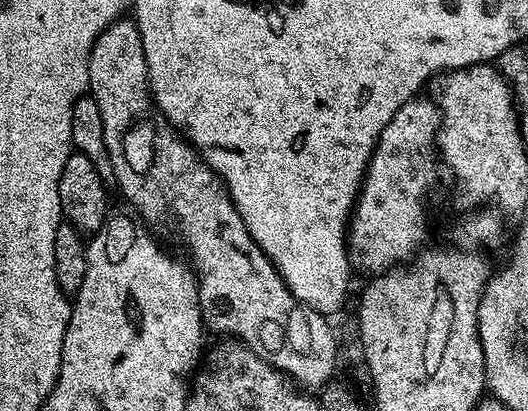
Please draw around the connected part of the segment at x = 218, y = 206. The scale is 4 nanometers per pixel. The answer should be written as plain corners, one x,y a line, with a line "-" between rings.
122,17
116,19
110,27
103,29
103,33
99,33
99,37
95,41
95,45
89,54
88,94
92,95
95,105
99,105
99,113
103,116
103,141
107,141
107,157
111,157
111,169
113,170
113,183
115,187
121,190
122,197
134,207
132,210
136,212
142,220
153,224
159,222
160,219
167,218
168,215
173,218
173,223
177,226
177,235
181,238
182,245
185,246
186,253
184,252
184,254
187,256
188,262
191,264
197,277
197,296
199,297
199,306
201,306
201,319
205,322
206,328
208,328
210,332
218,331
218,336
221,337
240,339
241,342
246,343
255,354
259,357
263,357
263,361
267,361
274,369
288,375
290,380
292,380
298,388
323,388
329,380
334,378
335,372
333,372
333,370
337,367
337,339
333,336
332,329
329,328
330,320
315,309
303,305
291,293
291,289
287,289
287,285
281,279
281,275
275,269
273,262
266,257
263,253
263,249
259,249
259,245
255,245
251,233
247,233
247,229
243,225
243,217
239,213
239,209
233,203
229,191
225,188
225,183
207,166
204,159
197,154
197,150
193,148
193,144
182,138
178,128
168,123
164,115
162,115
153,104
149,89
147,61
143,57
143,41
139,37
137,24
133,22
132,18

